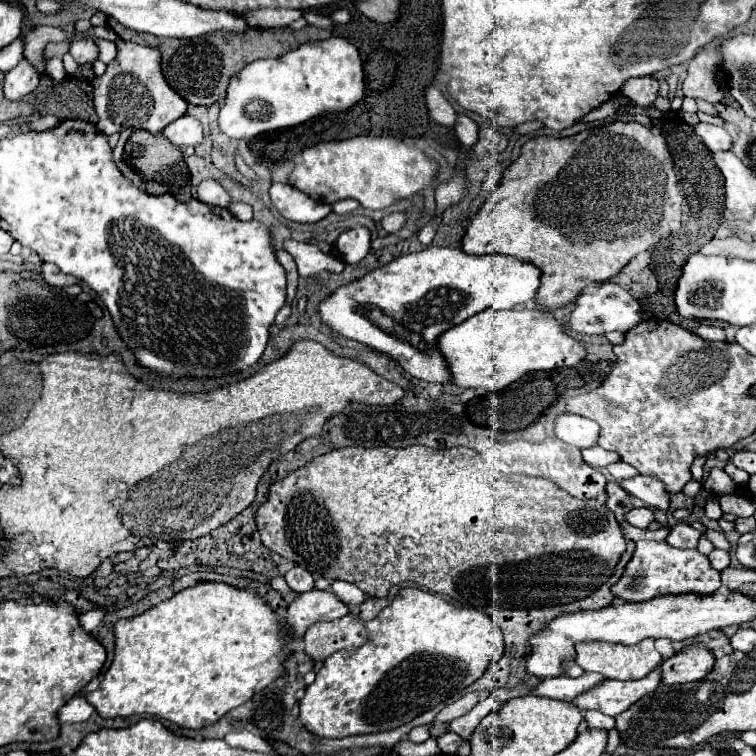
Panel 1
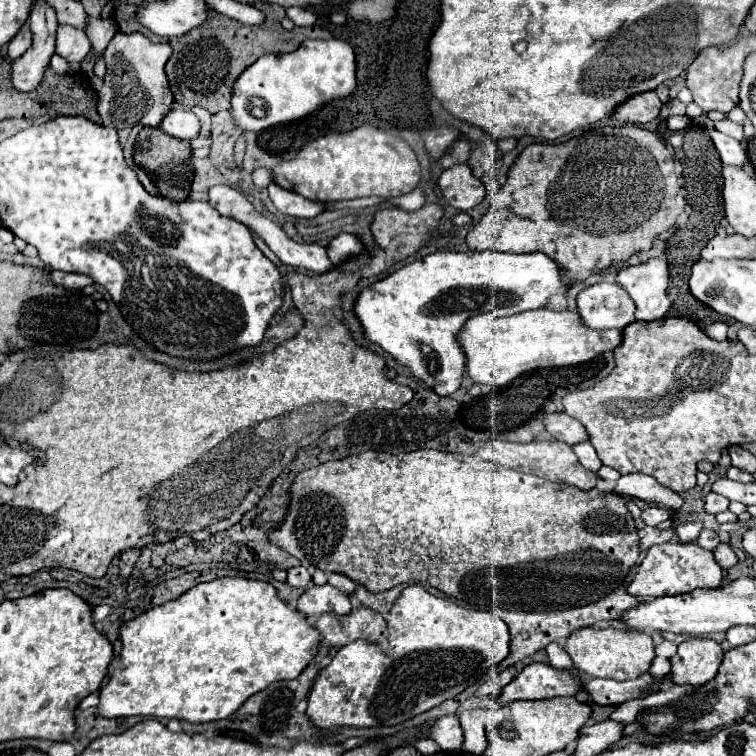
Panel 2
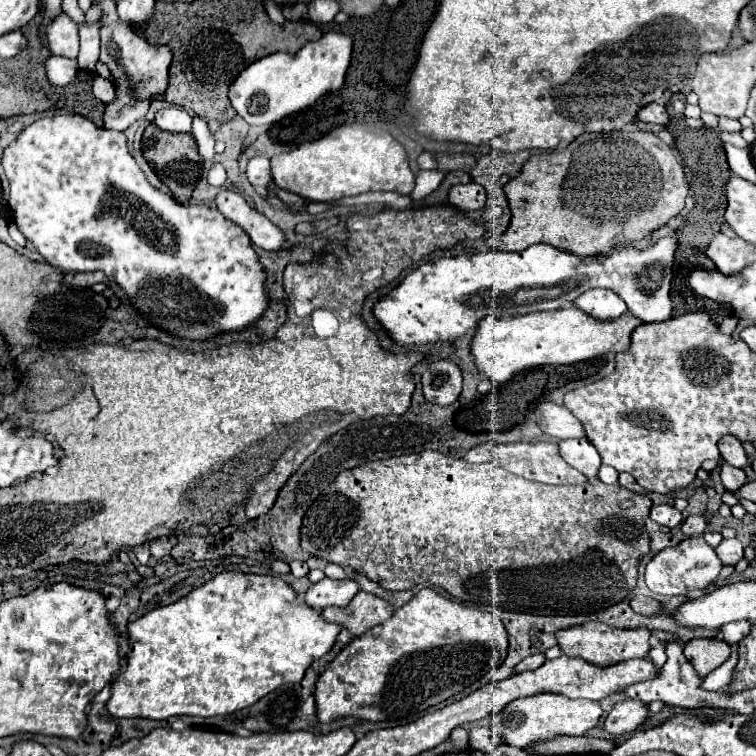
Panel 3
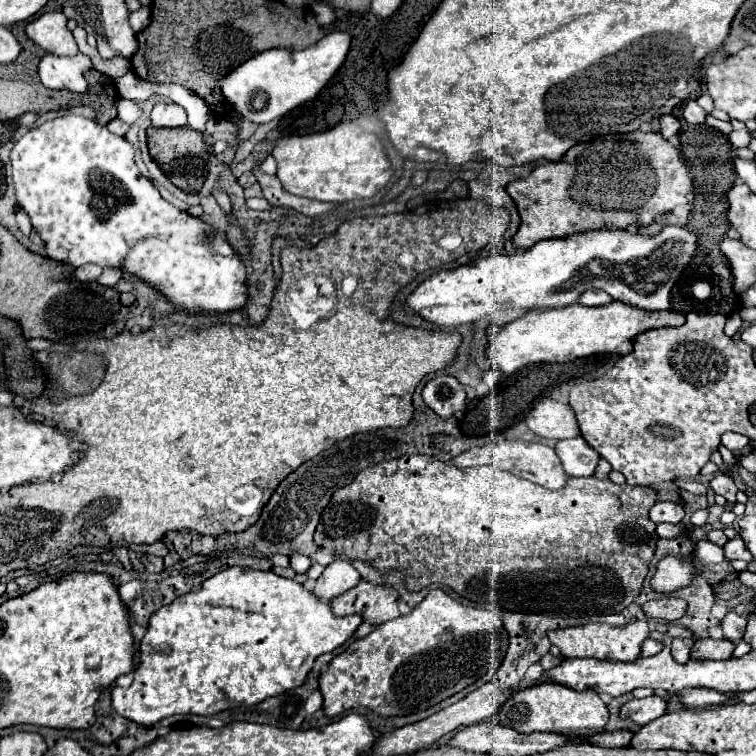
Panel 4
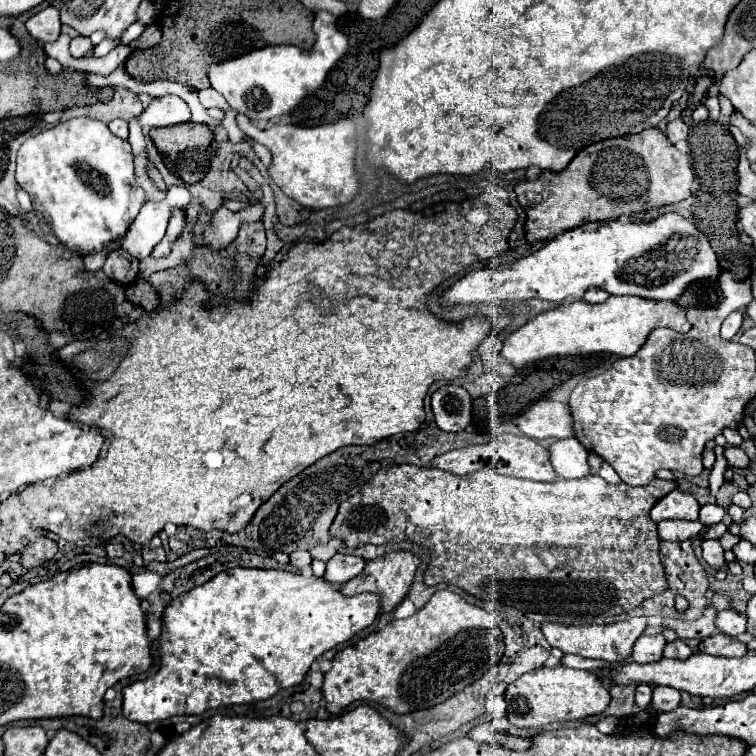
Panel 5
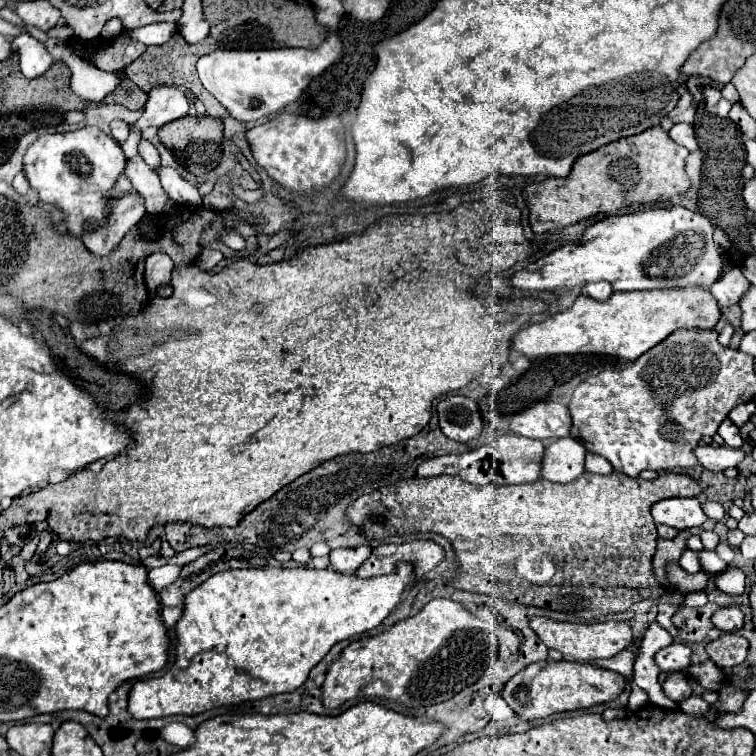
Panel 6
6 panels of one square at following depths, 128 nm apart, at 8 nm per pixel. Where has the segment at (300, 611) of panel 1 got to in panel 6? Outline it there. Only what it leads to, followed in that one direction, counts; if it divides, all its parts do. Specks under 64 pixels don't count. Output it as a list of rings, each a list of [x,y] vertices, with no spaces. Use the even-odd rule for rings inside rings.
[[[366,544],[356,546],[356,548],[336,548],[336,550],[330,550],[330,562],[332,562],[334,570],[352,574],[370,556],[370,552],[372,552],[372,548]]]

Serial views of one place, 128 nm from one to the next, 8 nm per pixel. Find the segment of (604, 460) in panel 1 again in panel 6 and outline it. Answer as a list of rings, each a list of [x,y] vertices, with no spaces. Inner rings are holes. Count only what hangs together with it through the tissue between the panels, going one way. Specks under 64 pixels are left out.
[[[572,436],[560,438],[546,448],[540,476],[550,482],[568,484],[584,472],[584,456],[586,450],[580,442],[572,440]]]

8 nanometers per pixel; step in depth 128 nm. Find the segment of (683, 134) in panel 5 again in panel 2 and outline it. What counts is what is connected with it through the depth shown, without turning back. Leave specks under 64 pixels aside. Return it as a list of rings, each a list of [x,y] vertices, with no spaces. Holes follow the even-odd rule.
[[[644,92],[644,94],[636,94],[626,104],[618,106],[614,112],[614,118],[618,122],[648,124],[658,118],[660,110],[662,110],[662,102],[656,96],[656,92]]]

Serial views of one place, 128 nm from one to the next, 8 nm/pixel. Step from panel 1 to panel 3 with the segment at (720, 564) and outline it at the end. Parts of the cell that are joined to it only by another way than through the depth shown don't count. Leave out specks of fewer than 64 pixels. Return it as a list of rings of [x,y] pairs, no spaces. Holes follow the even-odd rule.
[[[732,538],[732,540],[722,540],[718,546],[716,546],[716,554],[718,558],[722,560],[722,564],[726,566],[736,566],[742,556],[744,556],[744,544],[738,540],[738,538]]]

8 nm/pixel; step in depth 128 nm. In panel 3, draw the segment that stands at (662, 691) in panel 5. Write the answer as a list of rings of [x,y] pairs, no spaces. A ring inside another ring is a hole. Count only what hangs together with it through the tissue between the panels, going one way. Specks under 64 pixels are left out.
[[[626,698],[624,702],[618,702],[612,708],[612,712],[604,720],[604,726],[610,732],[610,736],[618,738],[618,736],[630,734],[638,726],[642,726],[642,722],[648,718],[648,714],[650,714],[650,710],[648,710],[646,702]]]

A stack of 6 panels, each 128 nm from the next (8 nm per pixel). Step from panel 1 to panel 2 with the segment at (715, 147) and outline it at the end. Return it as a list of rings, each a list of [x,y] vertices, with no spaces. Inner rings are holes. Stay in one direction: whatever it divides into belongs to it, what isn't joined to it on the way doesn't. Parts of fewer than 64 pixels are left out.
[[[708,130],[708,134],[710,134],[710,138],[712,138],[712,142],[714,142],[714,146],[716,146],[724,164],[740,166],[740,168],[744,166],[746,152],[744,152],[744,148],[738,140],[734,140],[734,138],[718,132],[718,130]]]

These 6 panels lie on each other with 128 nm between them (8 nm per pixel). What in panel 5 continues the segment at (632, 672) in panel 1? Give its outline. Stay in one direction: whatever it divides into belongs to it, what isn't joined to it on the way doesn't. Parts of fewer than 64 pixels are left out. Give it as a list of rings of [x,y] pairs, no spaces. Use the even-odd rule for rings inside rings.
[[[638,616],[638,618],[628,618],[622,622],[614,622],[614,624],[582,624],[582,626],[564,626],[564,624],[552,624],[552,622],[544,622],[542,624],[542,634],[546,636],[548,644],[554,648],[560,648],[564,654],[578,654],[584,658],[602,658],[608,660],[612,664],[618,664],[622,660],[626,660],[632,654],[632,646],[636,642],[636,638],[644,632],[646,628],[646,618]]]

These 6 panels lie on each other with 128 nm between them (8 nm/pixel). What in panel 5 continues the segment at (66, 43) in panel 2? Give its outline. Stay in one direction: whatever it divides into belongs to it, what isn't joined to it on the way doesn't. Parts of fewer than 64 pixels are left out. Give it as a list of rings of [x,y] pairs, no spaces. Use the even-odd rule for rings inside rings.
[[[52,6],[32,14],[26,20],[26,30],[30,32],[32,38],[40,42],[52,42],[60,34],[60,12]],[[78,36],[72,39],[69,46],[69,51],[74,58],[82,58],[88,50],[92,48],[92,42],[89,37]]]

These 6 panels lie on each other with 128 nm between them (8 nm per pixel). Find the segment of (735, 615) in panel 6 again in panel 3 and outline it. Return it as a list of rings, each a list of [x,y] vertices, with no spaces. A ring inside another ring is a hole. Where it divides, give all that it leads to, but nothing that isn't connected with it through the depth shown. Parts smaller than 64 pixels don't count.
[[[740,620],[740,622],[732,622],[732,624],[724,624],[724,628],[722,628],[720,632],[724,634],[724,642],[730,644],[730,646],[734,646],[734,644],[738,644],[744,636],[748,636],[750,626],[752,626],[750,622]]]

